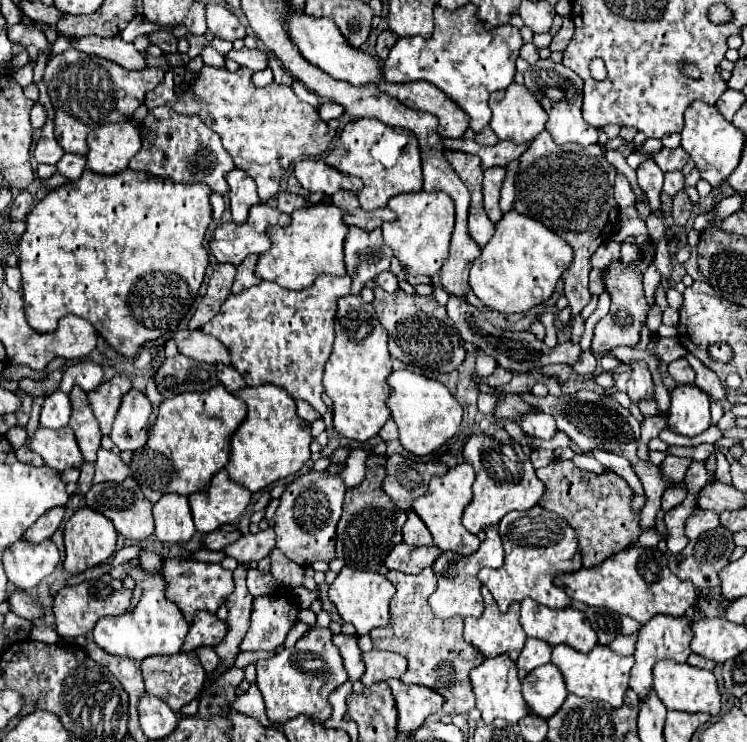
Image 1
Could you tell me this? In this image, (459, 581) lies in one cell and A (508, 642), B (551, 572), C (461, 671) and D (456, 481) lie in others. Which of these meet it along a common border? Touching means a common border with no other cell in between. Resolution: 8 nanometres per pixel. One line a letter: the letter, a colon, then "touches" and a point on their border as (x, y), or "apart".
A: touches (482, 604)
B: touches (492, 567)
C: touches (440, 617)
D: touches (461, 554)

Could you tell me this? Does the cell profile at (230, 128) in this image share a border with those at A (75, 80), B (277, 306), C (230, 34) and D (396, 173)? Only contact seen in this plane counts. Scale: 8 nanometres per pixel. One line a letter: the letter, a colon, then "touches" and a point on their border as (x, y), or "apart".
A: touches (154, 87)
B: apart
C: apart
D: touches (333, 142)

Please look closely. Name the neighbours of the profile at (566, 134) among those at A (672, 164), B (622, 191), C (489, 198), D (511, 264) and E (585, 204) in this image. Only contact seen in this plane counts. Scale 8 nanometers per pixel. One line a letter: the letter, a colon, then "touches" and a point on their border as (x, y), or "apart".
A: apart
B: apart
C: apart
D: apart
E: touches (567, 142)

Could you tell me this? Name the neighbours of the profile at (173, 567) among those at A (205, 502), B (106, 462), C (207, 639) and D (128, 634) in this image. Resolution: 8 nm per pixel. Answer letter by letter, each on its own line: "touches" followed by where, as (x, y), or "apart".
A: apart
B: apart
C: touches (200, 611)
D: touches (172, 601)

